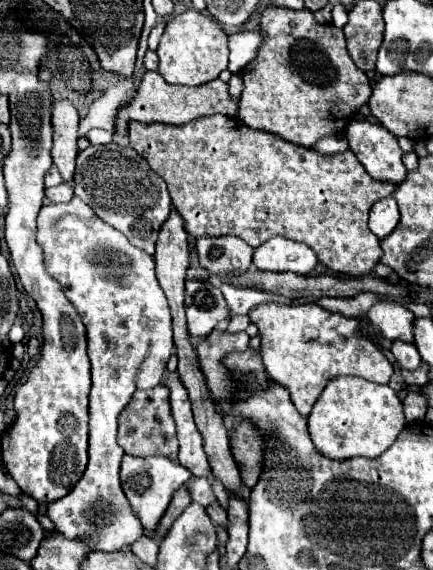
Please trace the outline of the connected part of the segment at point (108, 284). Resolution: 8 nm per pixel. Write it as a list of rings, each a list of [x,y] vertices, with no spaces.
[[[77,196],[65,204],[49,204],[41,208],[37,216],[37,242],[45,252],[49,274],[63,286],[65,296],[81,312],[87,328],[87,352],[91,358],[93,376],[93,388],[89,394],[89,464],[83,478],[65,498],[47,504],[47,516],[55,522],[57,532],[65,534],[67,538],[81,538],[91,550],[115,552],[133,544],[143,534],[143,526],[131,512],[119,482],[119,468],[125,452],[117,444],[117,416],[137,390],[153,388],[163,380],[167,360],[173,352],[169,304],[155,278],[155,260],[143,250],[135,248],[125,234],[97,218],[95,212]]]

